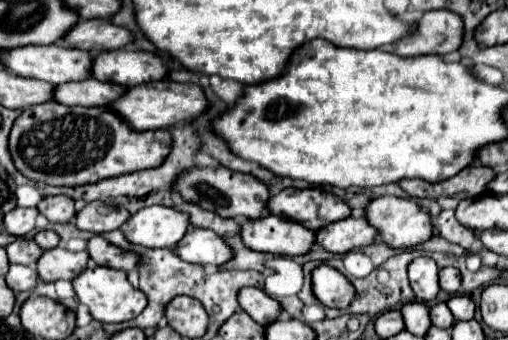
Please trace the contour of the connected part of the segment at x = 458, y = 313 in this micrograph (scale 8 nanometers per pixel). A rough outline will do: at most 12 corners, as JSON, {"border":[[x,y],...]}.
{"border":[[451,296],[447,300],[455,320],[471,320],[475,304],[469,296]]}

